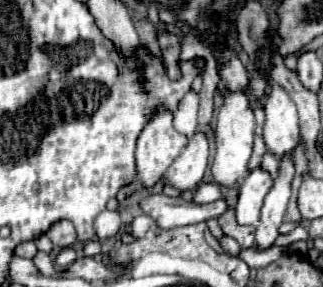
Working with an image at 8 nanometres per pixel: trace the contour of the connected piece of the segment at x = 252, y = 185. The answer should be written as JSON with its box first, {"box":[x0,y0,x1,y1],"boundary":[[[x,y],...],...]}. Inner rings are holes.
{"box":[235,167,273,225],"boundary":[[[263,167],[253,169],[245,177],[243,185],[239,187],[239,201],[237,201],[237,207],[235,207],[237,221],[241,225],[251,225],[253,221],[259,219],[263,197],[267,195],[271,185],[273,185],[273,177]]]}

